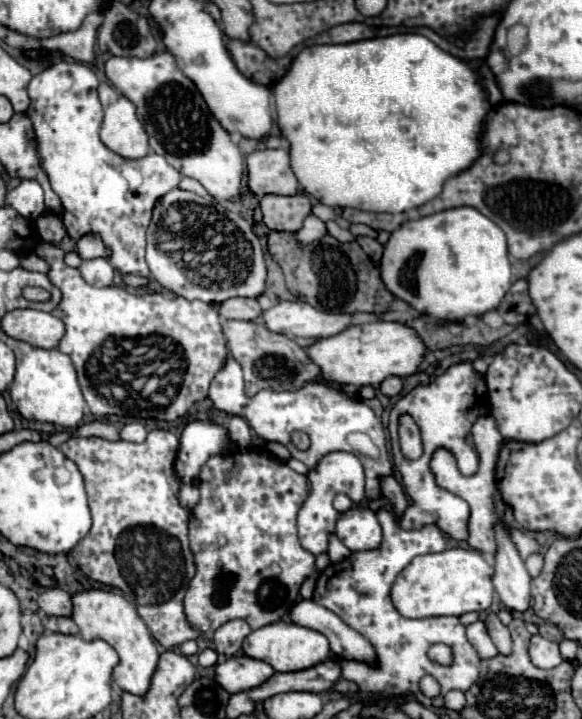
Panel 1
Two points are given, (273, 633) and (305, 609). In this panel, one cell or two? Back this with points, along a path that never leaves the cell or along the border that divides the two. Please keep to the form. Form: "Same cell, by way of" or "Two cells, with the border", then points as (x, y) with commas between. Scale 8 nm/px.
Two cells, with the border (288, 619), (294, 624), (298, 624), (298, 626), (311, 628), (326, 636), (330, 643), (332, 656)

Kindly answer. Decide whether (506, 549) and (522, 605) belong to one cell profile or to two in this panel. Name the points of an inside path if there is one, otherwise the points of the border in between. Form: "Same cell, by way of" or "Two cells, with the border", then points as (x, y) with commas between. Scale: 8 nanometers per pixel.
Same cell, by way of (513, 560)

